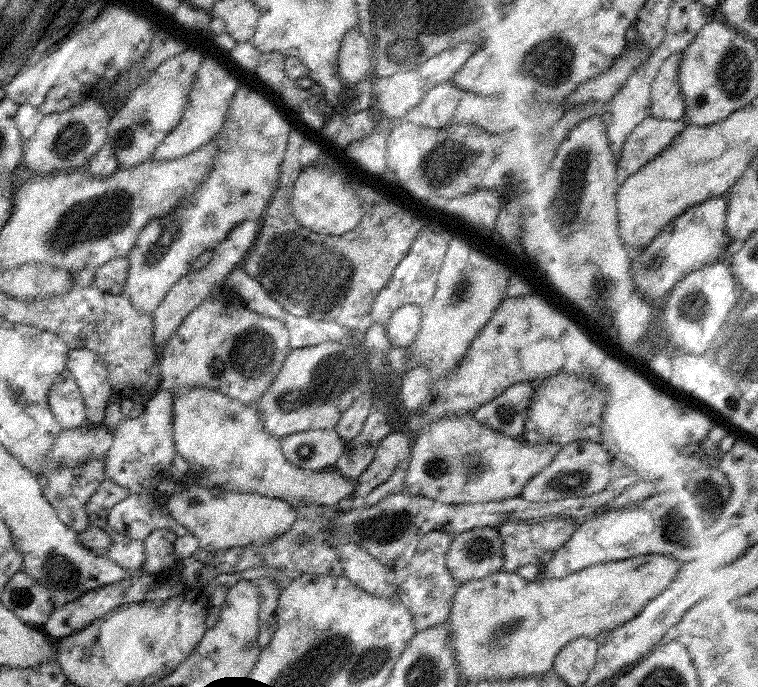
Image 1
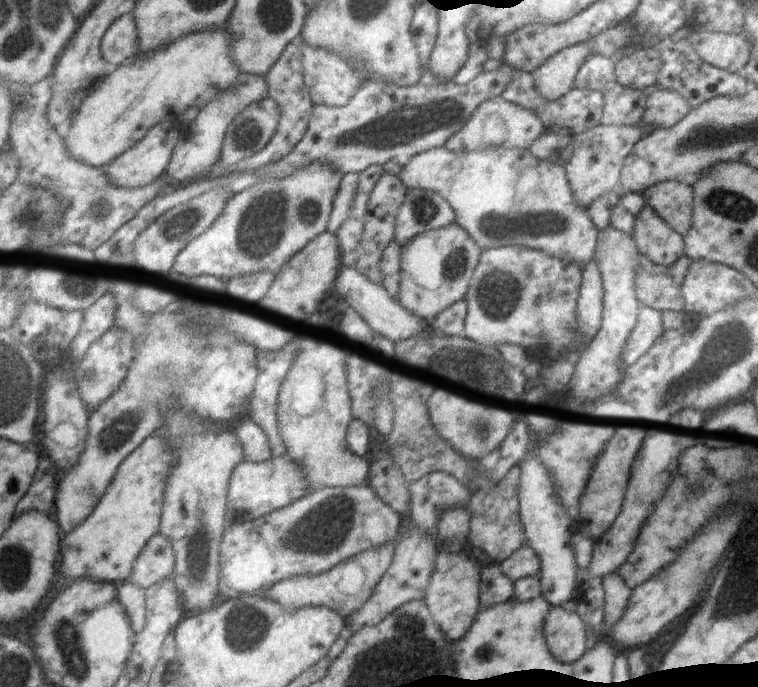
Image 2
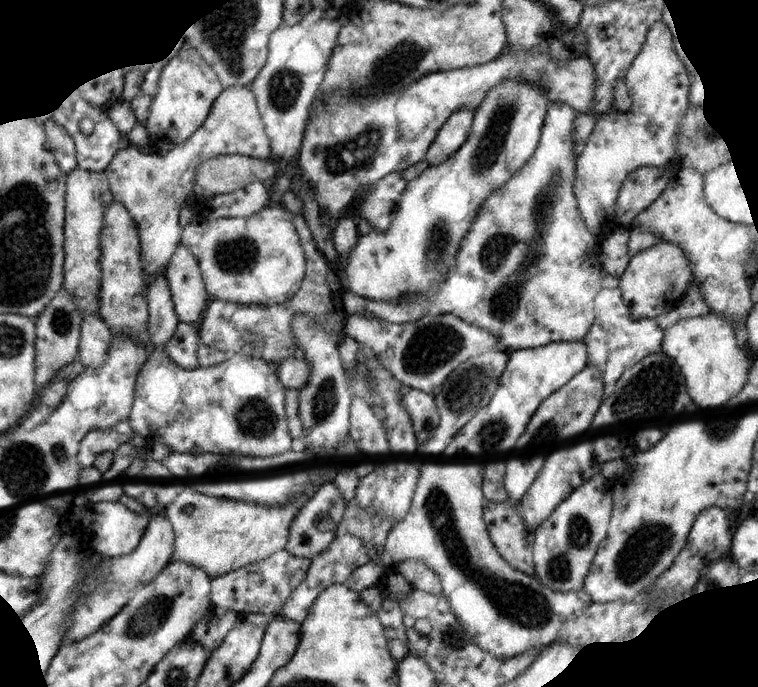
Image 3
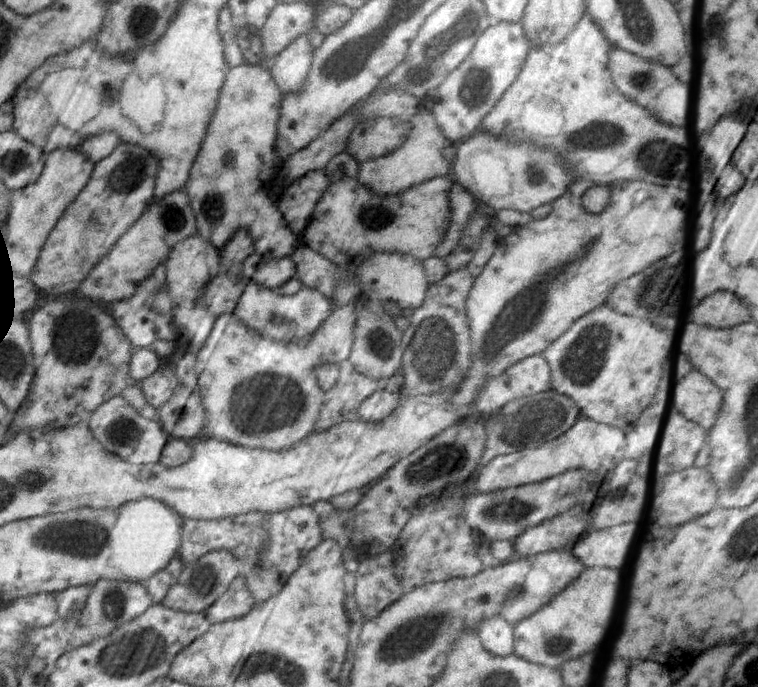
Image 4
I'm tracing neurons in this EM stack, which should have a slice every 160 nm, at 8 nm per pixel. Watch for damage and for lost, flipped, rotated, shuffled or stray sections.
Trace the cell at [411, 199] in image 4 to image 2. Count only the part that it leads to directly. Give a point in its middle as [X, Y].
[468, 416]

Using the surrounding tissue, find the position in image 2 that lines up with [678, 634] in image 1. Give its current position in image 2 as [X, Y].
[32, 95]

